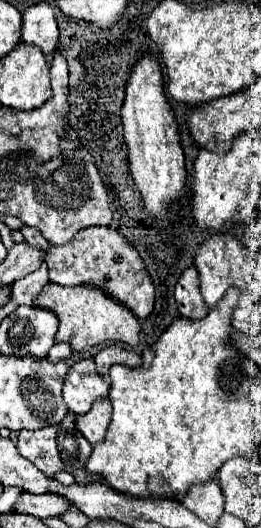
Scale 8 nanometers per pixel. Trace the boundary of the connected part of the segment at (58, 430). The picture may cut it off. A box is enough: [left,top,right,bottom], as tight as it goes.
[18,412,102,484]

